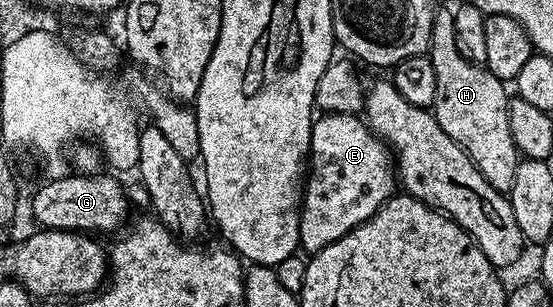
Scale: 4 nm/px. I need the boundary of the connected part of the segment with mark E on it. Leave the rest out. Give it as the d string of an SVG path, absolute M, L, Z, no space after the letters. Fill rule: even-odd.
M347 112L318 115L313 121L307 179L301 197L300 247L312 254L331 246L331 242L373 217L394 192L395 164L386 141L360 115Z

